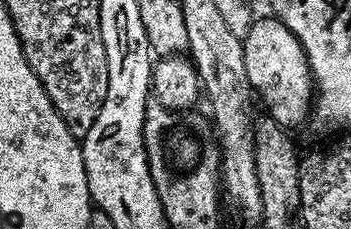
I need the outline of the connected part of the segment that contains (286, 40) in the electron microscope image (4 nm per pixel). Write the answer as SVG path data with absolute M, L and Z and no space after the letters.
M276 17L269 18L257 18L249 33L243 36L244 65L253 92L259 94L268 107L269 118L284 129L291 129L309 116L314 96L313 76L296 36Z

